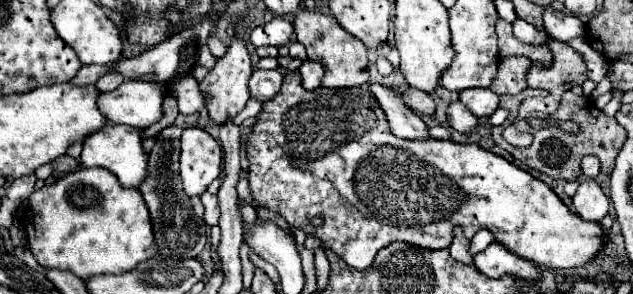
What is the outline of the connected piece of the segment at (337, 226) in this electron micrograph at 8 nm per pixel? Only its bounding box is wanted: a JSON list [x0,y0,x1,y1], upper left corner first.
[247,70,607,270]

